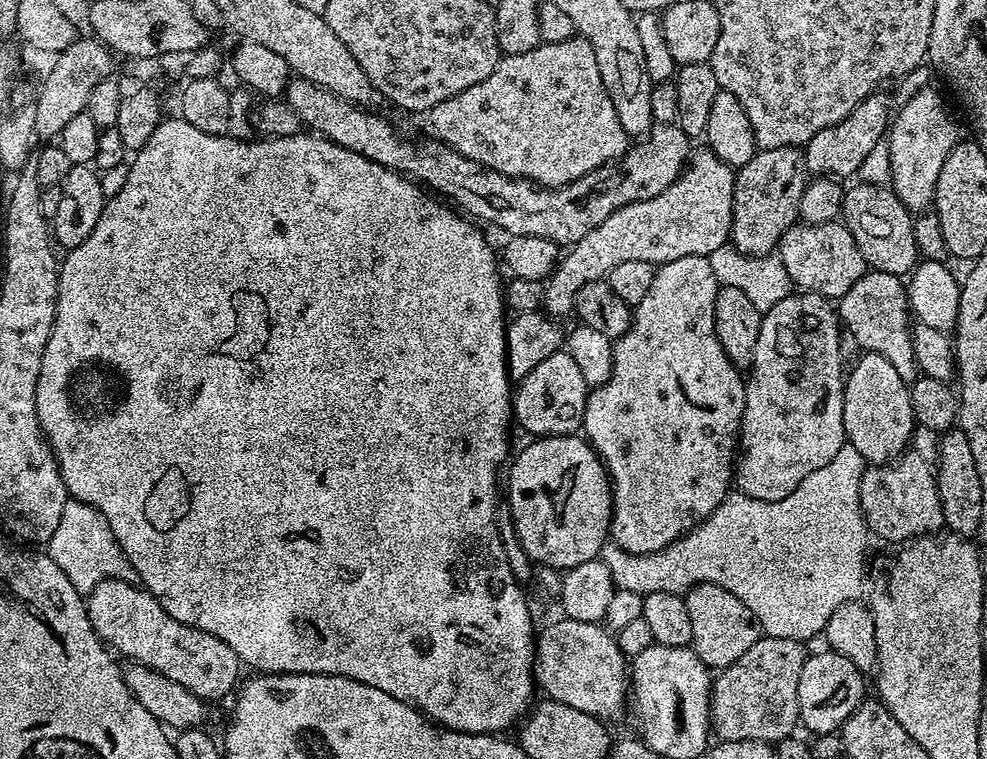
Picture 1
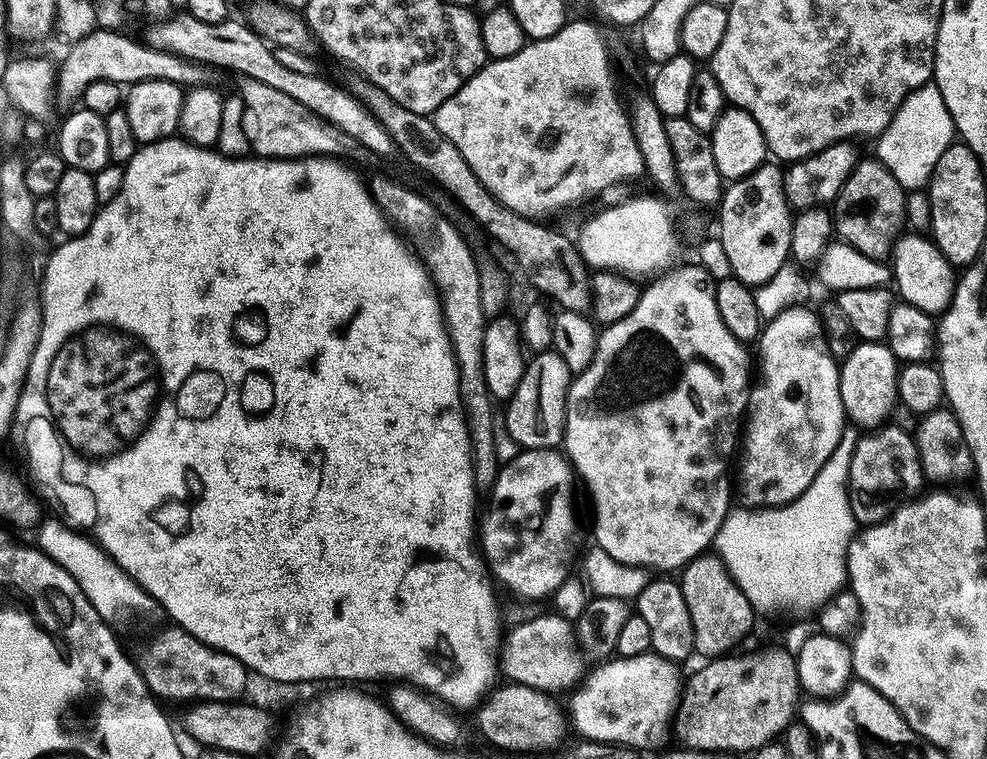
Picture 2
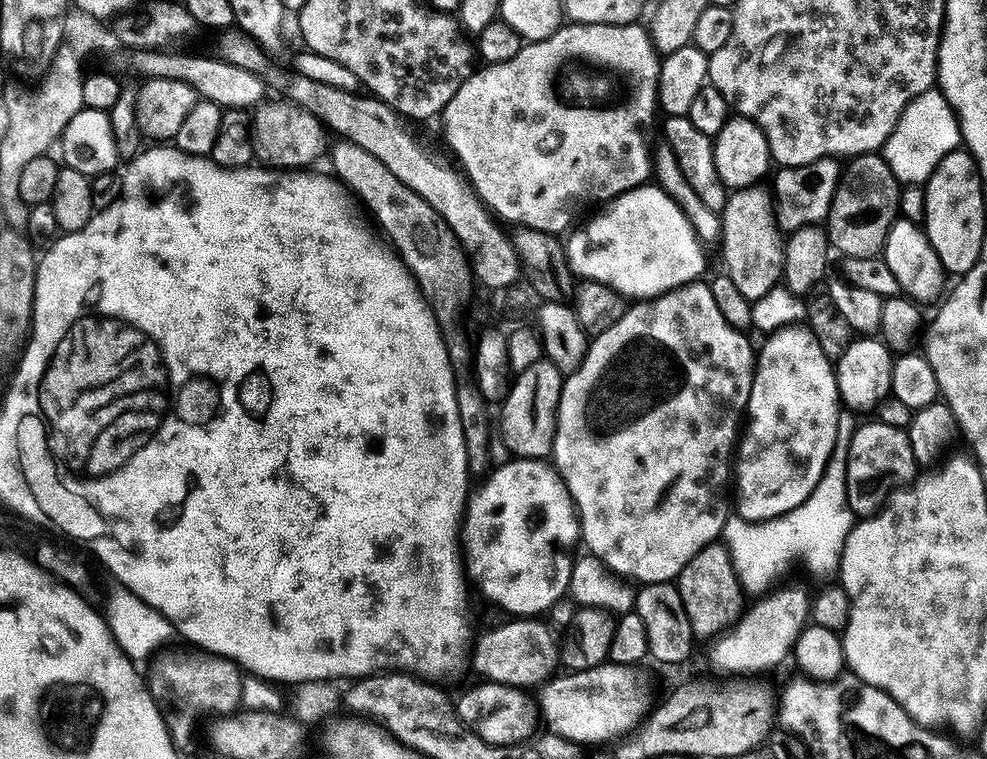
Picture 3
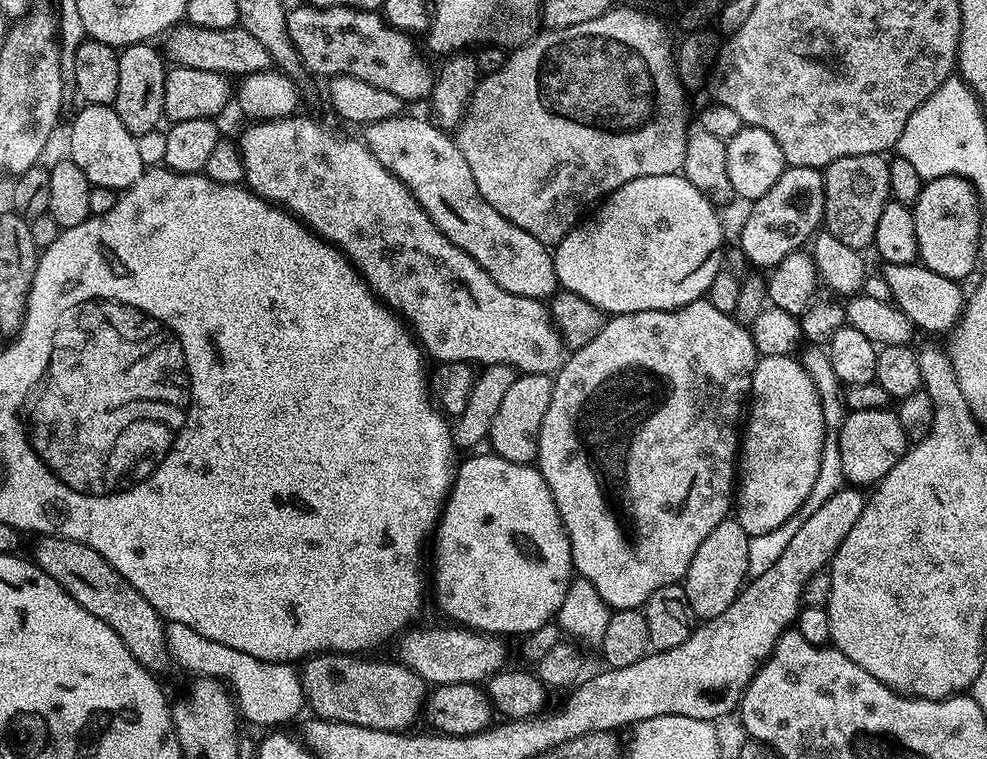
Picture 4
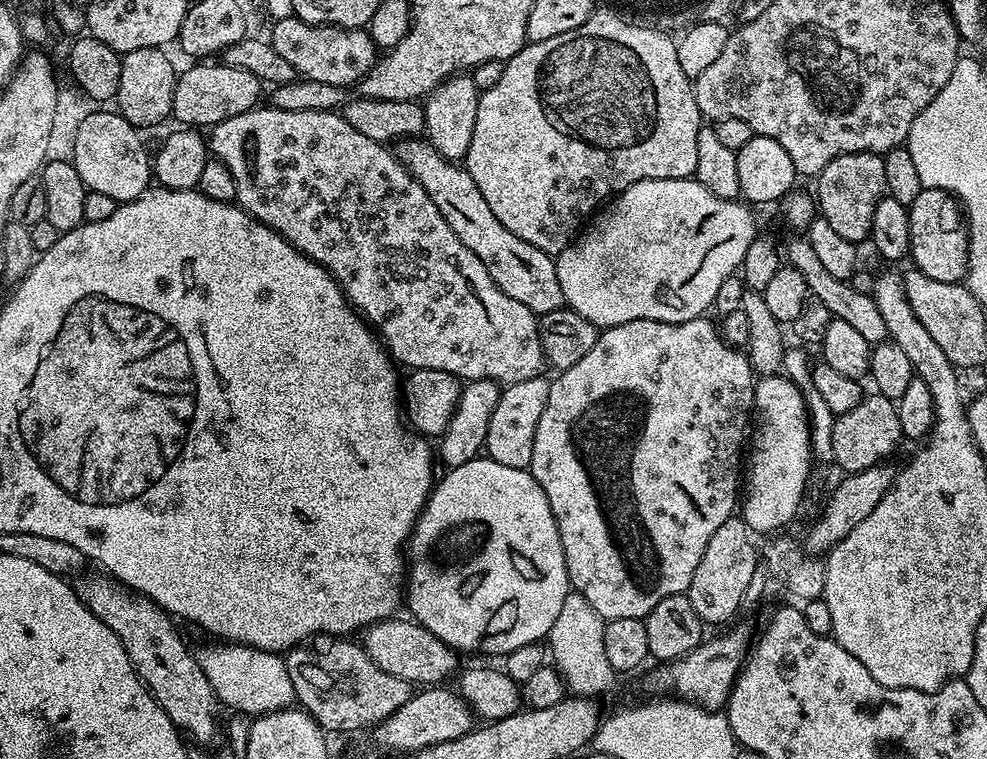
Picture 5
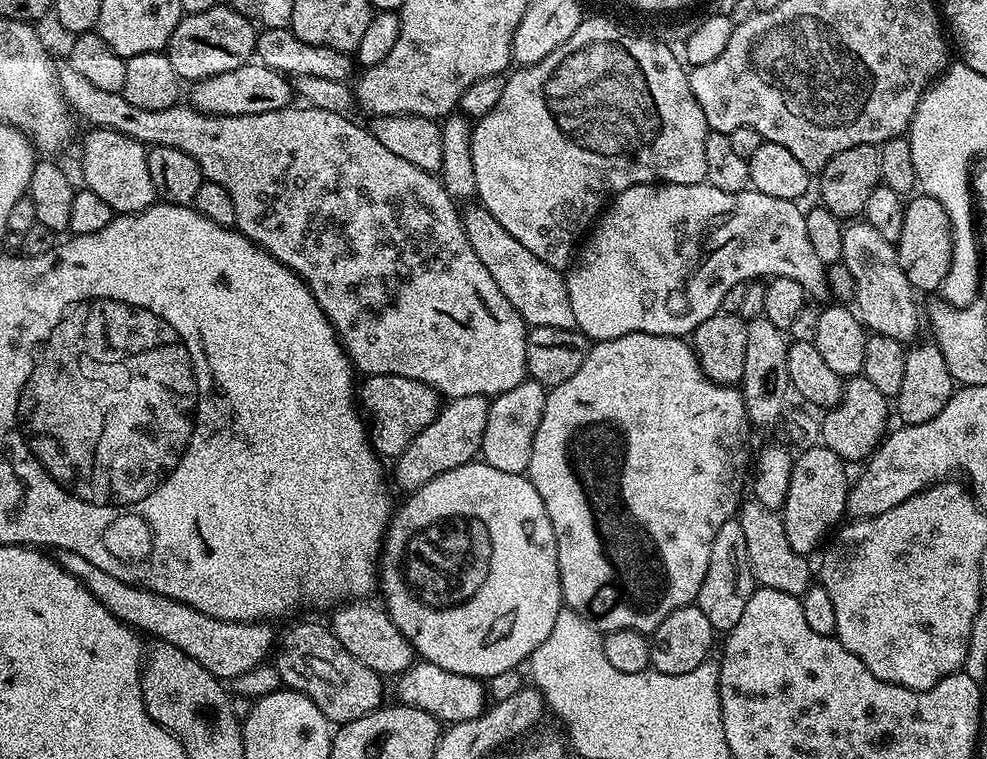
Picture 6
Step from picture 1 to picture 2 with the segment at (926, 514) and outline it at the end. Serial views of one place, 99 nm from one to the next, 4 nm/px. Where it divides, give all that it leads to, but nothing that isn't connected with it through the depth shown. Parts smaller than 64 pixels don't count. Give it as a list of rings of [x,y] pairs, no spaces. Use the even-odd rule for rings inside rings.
[[[884,426],[875,434],[864,434],[857,439],[854,458],[850,458],[848,479],[848,501],[857,525],[871,526],[885,519],[886,511],[882,505],[876,504],[883,496],[896,496],[899,492],[919,493],[919,488],[925,484],[920,451],[916,449],[913,433],[895,426]]]

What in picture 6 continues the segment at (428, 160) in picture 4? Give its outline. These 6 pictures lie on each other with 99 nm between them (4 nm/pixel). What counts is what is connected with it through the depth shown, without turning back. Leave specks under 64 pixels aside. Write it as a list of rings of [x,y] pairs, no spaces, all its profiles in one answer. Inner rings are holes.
[[[483,206],[463,209],[462,219],[464,233],[482,266],[490,270],[490,278],[498,282],[498,290],[506,294],[510,306],[518,310],[524,323],[537,328],[538,326],[558,326],[559,328],[576,328],[574,310],[570,306],[568,281],[562,275],[561,269],[546,266],[542,258],[534,258],[522,242],[518,242]]]

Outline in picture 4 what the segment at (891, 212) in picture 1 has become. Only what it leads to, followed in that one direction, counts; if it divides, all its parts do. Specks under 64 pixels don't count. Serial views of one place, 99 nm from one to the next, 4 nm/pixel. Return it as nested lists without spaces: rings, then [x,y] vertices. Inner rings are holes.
[[[879,152],[874,154],[854,154],[838,158],[823,169],[824,173],[824,218],[823,227],[842,246],[857,250],[871,249],[876,239],[878,218],[886,210],[892,191],[890,190],[890,170],[888,160]]]

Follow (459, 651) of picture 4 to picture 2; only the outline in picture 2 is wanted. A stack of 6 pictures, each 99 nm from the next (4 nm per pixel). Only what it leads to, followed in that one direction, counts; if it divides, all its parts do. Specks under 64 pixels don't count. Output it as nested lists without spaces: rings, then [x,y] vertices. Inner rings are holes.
[[[555,614],[536,616],[533,620],[522,621],[509,636],[507,633],[502,644],[503,675],[505,672],[511,683],[525,684],[538,689],[539,692],[557,694],[556,692],[566,691],[565,693],[567,693],[569,690],[575,689],[585,679],[586,668],[584,670],[584,663],[586,663],[586,657],[577,643],[573,621]]]

